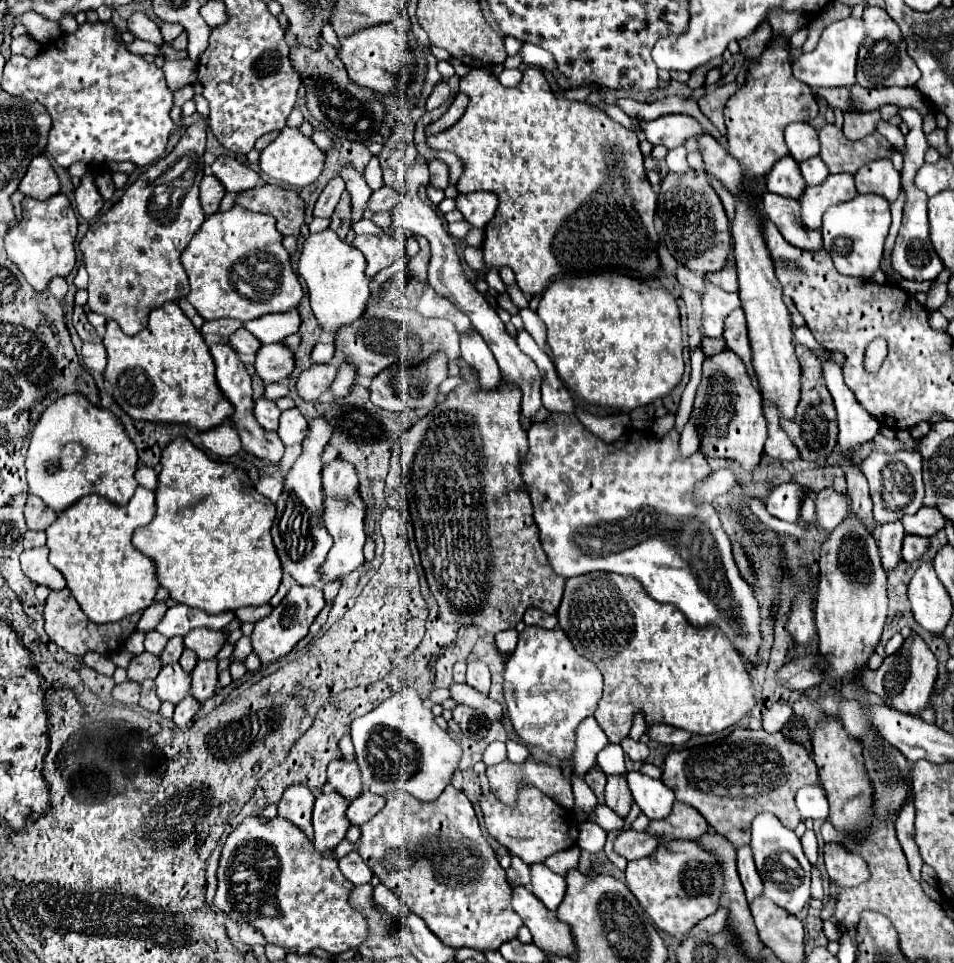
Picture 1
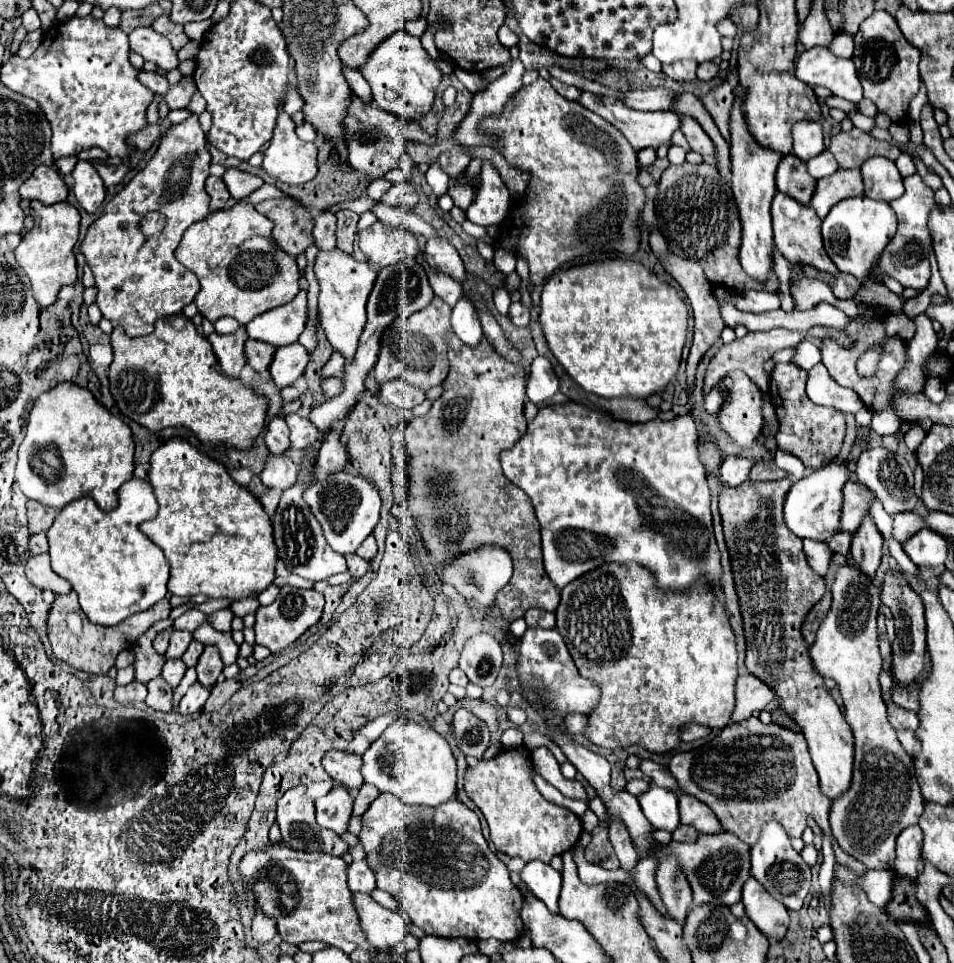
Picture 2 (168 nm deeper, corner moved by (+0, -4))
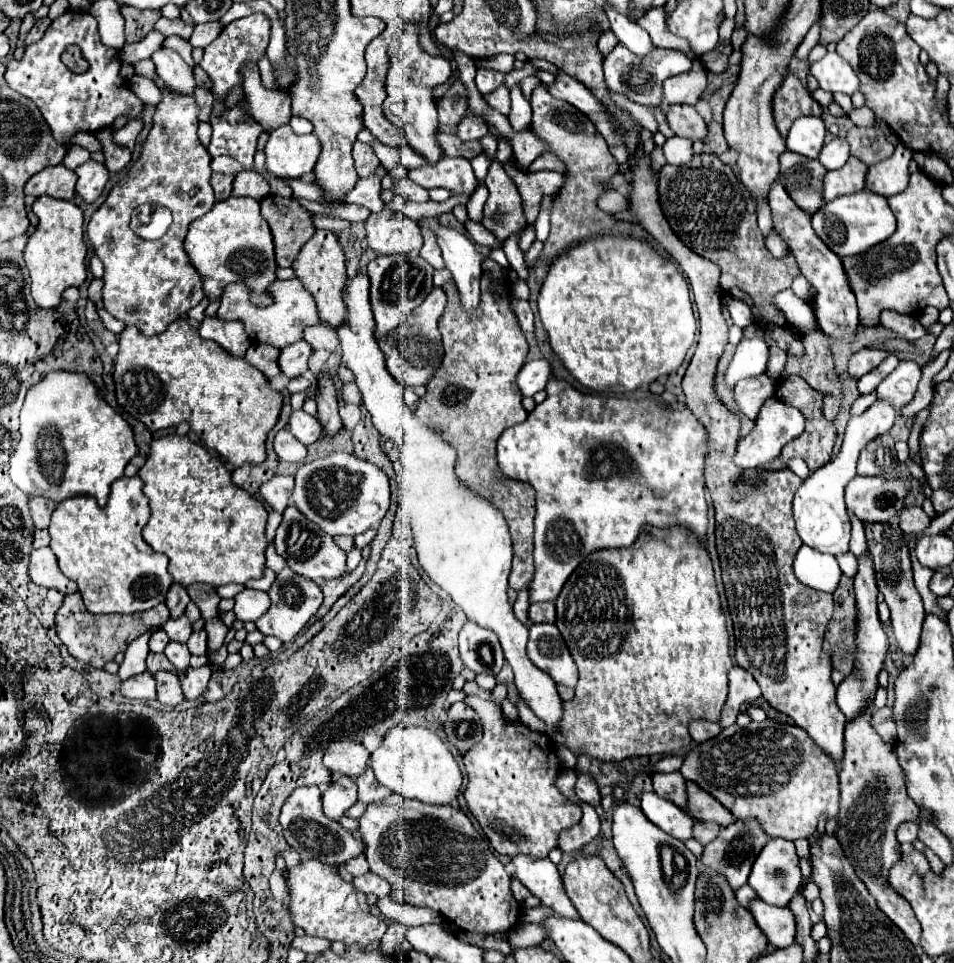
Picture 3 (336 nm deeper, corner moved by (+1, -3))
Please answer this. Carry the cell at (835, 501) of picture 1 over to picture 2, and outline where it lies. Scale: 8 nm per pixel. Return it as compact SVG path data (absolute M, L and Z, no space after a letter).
M847 482L843 486L843 508L841 508L841 522L839 528L843 532L853 534L853 530L857 530L857 526L861 524L861 518L869 512L869 500L873 498L873 494L855 482Z

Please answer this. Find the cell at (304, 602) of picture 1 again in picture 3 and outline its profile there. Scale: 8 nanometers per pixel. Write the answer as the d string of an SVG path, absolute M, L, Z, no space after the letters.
M284 567L280 571L280 575L276 575L276 581L272 583L268 595L272 599L272 605L256 621L256 625L258 625L258 629L264 635L274 635L274 637L282 639L284 643L292 641L300 633L300 629L310 621L310 617L318 611L318 607L322 605L322 591L320 591L320 587L314 581L294 573L290 567Z

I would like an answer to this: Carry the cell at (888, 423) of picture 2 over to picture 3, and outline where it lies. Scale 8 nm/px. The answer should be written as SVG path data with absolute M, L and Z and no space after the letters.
M902 361L876 388L877 399L890 401L899 416L902 408L916 393L922 369L914 361Z

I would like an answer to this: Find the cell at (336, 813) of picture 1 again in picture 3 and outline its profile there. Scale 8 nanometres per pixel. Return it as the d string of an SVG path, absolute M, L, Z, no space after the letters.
M340 777L322 795L322 801L324 801L326 817L338 821L344 815L344 811L348 811L358 801L356 781L350 777Z

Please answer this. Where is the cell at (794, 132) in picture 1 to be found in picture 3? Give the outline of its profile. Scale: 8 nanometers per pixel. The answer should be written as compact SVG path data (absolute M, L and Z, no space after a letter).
M800 117L792 123L786 137L786 147L804 157L816 159L826 137L826 127L820 117Z

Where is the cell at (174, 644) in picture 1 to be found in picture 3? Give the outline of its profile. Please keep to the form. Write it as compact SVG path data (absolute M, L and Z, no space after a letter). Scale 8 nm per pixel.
M182 615L178 619L168 619L168 623L162 629L168 633L168 637L172 641L180 641L180 643L186 643L188 637L190 637L190 633L192 633L190 621L188 621L186 615Z

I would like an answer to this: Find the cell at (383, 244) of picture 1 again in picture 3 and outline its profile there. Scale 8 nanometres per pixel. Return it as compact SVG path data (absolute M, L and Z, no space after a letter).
M382 209L380 213L372 213L366 221L366 241L370 249L374 249L380 255L398 255L398 253L412 253L420 251L424 239L420 233L420 227L416 221L408 219L404 213L396 213L392 209Z

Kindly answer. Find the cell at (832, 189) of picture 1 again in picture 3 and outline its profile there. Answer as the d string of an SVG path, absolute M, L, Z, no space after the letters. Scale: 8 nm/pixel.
M850 157L844 167L828 171L824 177L824 201L832 201L840 195L862 191L866 173L868 165L864 165L858 157Z

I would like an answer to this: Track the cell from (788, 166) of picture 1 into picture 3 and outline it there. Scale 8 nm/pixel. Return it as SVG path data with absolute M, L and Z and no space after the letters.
M784 151L780 155L780 181L792 201L806 213L816 213L824 205L822 181L826 169L818 159Z

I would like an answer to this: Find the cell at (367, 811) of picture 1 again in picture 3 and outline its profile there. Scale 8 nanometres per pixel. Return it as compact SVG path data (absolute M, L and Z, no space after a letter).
M366 767L366 771L356 779L358 783L358 801L362 803L378 803L378 801L384 801L392 791L384 785L380 785L372 773L370 767Z

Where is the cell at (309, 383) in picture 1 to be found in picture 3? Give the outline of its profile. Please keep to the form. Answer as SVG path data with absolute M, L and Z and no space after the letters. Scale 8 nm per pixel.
M346 383L342 393L344 393L344 401L346 401L346 403L354 403L354 405L360 405L360 403L362 403L360 389L358 389L354 383Z

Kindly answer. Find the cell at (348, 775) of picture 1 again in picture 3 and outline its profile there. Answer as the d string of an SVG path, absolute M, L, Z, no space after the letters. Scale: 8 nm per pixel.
M342 739L342 741L334 741L328 745L324 753L324 765L330 771L338 771L342 775L356 779L360 773L364 773L368 765L368 757L370 753L362 743Z

